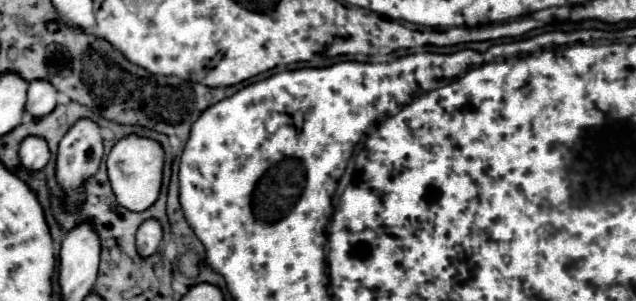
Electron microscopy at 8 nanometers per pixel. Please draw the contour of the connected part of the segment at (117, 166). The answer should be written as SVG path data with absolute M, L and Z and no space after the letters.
M138 135L124 137L112 147L106 159L106 167L118 205L140 213L158 199L160 185L162 185L162 167L164 167L164 149L160 143Z

